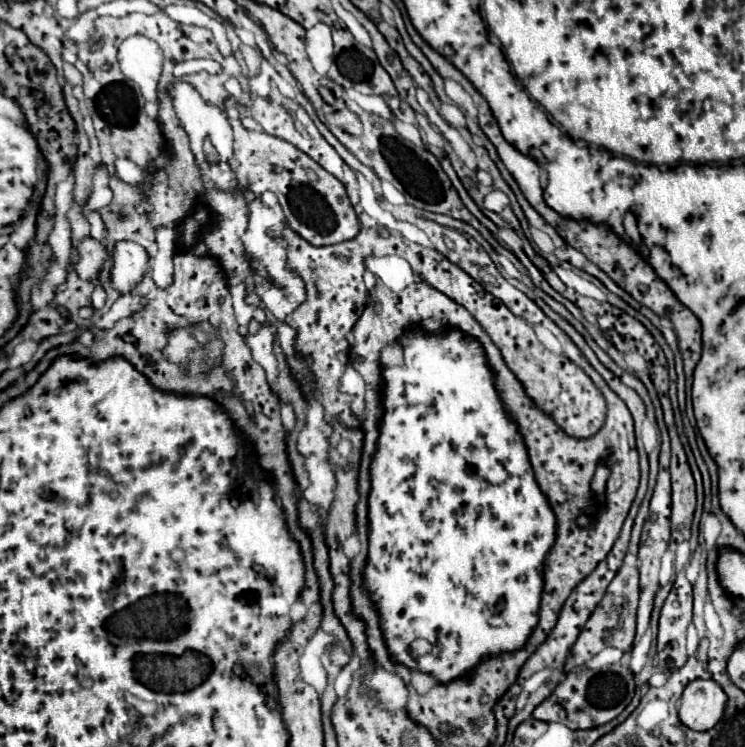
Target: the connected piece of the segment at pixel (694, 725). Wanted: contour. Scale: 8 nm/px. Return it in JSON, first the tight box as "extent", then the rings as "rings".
{"extent":[680,679,728,731],"rings":[[[694,679],[680,699],[680,721],[694,731],[708,731],[722,719],[726,701],[728,697],[716,681]]]}

